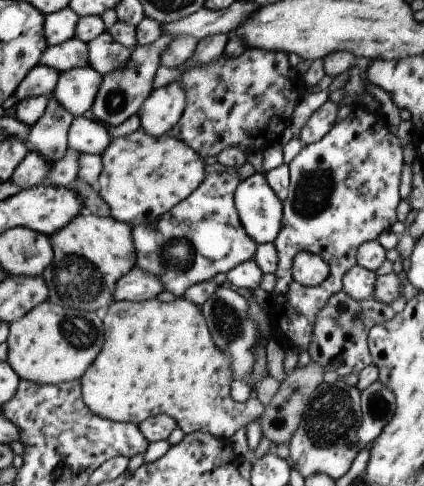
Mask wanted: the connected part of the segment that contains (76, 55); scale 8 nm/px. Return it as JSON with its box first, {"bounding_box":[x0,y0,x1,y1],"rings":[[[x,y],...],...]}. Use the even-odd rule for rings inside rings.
{"bounding_box":[38,37,89,72],"rings":[[[73,37],[59,45],[47,46],[38,63],[58,72],[89,66],[87,44]]]}

